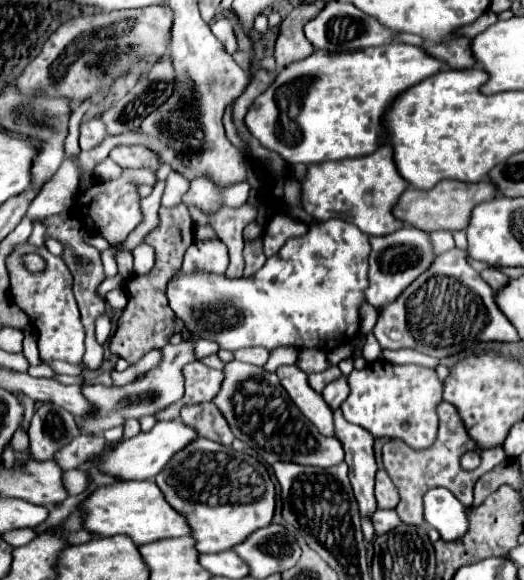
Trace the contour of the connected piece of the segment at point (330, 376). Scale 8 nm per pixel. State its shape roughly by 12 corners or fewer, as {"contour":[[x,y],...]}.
{"contour":[[337,366],[309,374],[309,386],[323,392],[331,380],[341,376]]}

